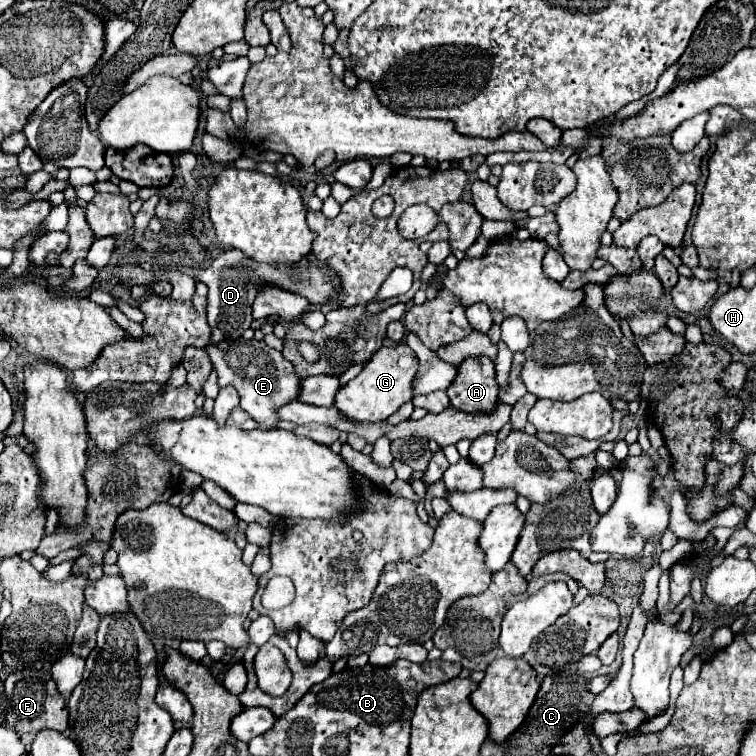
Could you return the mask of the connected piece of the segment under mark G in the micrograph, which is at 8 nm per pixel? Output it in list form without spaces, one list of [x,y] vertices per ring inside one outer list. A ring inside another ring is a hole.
[[[397,343],[395,347],[381,347],[373,353],[357,377],[351,379],[345,389],[339,389],[335,407],[357,421],[383,421],[393,415],[403,403],[413,399],[415,393],[411,389],[411,381],[415,379],[417,367],[419,359],[415,359],[413,351],[405,343]]]

